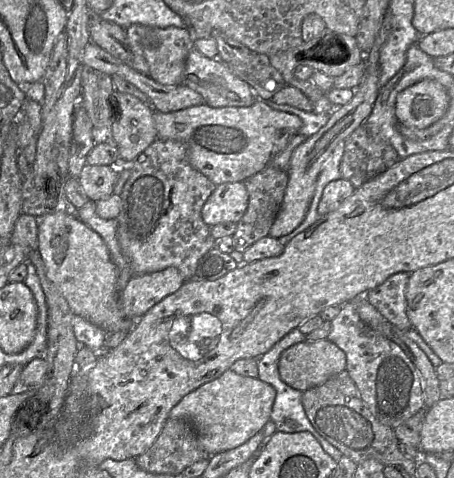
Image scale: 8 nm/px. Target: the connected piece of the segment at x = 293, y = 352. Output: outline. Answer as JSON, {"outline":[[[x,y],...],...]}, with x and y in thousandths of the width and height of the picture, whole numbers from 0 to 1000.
{"outline":[[[720,709],[670,713],[628,730],[612,776],[623,799],[670,820],[762,772],[762,743]]]}

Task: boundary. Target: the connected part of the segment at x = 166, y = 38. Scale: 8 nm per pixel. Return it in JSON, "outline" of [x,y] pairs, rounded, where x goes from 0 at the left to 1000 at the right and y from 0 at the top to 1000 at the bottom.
{"outline":[[[293,50],[278,59],[284,98],[293,111],[291,140],[359,178],[401,176],[410,123],[427,96],[427,75],[414,59],[348,59]]]}

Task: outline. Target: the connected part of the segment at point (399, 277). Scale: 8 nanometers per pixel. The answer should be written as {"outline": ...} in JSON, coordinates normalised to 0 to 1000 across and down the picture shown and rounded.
{"outline":[[[894,569],[866,573],[802,617],[817,638],[883,692],[910,686],[894,655],[892,609],[901,577],[903,571]]]}

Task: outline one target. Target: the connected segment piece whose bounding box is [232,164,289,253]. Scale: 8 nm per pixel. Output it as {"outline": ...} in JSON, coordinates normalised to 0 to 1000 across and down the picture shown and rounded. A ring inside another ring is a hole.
{"outline":[[[590,343],[579,356],[551,368],[537,381],[546,402],[546,431],[513,490],[515,523],[537,525],[570,500],[590,494],[619,433],[634,385],[634,360]]]}

